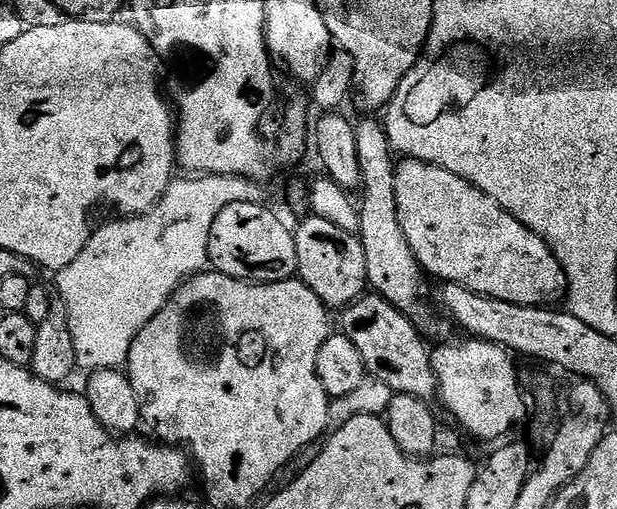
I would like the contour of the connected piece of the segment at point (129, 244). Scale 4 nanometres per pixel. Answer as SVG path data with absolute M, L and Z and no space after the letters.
M180 175L177 176L158 199L158 203L150 211L137 217L113 219L93 232L91 239L82 247L82 255L70 263L70 267L59 270L55 274L56 289L59 300L63 301L68 312L70 335L74 339L74 355L77 366L81 370L118 369L123 370L128 364L130 347L134 339L166 307L176 290L188 278L203 273L209 268L208 240L210 227L222 207L230 207L230 203L267 202L268 193L258 181L248 181L236 175Z

